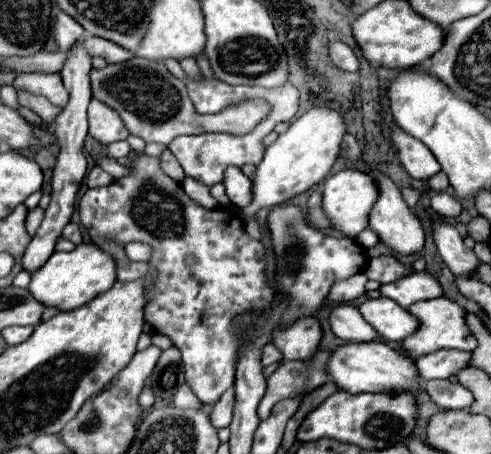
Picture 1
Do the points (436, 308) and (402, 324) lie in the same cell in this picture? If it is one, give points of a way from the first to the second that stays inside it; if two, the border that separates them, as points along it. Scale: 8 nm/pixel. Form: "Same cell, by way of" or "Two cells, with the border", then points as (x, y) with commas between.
Two cells, with the border (401, 341), (416, 332), (419, 326), (418, 319), (411, 317), (408, 309)

